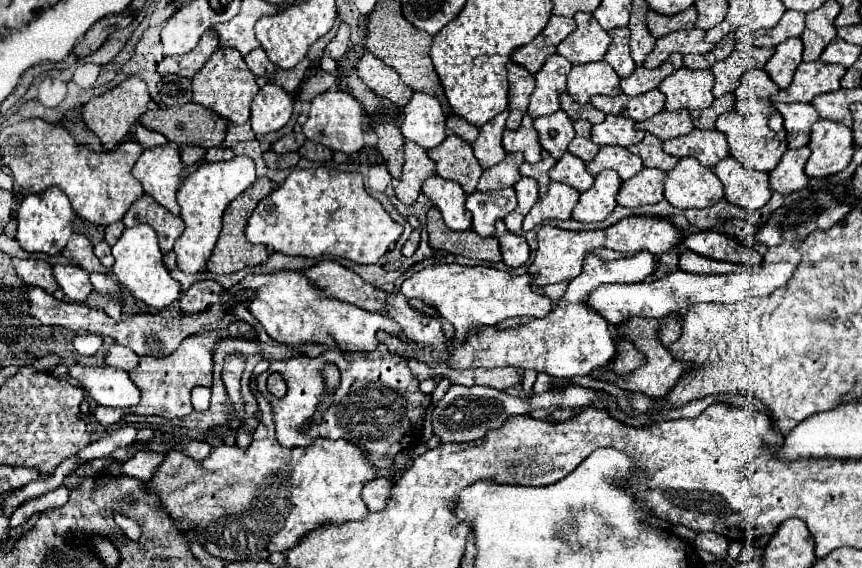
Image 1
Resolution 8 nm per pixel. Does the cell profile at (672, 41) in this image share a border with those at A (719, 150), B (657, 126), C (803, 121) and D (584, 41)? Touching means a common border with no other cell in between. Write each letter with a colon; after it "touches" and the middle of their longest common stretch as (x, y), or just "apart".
A: apart
B: apart
C: apart
D: apart

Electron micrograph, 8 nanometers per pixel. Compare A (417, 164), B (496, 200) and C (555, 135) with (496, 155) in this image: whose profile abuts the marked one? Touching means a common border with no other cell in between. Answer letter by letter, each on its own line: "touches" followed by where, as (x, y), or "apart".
A: apart
B: apart
C: apart

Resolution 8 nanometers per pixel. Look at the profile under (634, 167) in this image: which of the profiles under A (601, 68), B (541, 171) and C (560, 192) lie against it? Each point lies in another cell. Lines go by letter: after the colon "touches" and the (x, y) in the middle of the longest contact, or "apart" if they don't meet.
A: apart
B: apart
C: apart

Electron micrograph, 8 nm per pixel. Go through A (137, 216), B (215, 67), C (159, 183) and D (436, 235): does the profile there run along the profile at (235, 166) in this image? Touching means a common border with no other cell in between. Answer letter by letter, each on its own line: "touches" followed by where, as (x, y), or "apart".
A: touches (181, 232)
B: apart
C: touches (177, 200)
D: apart

